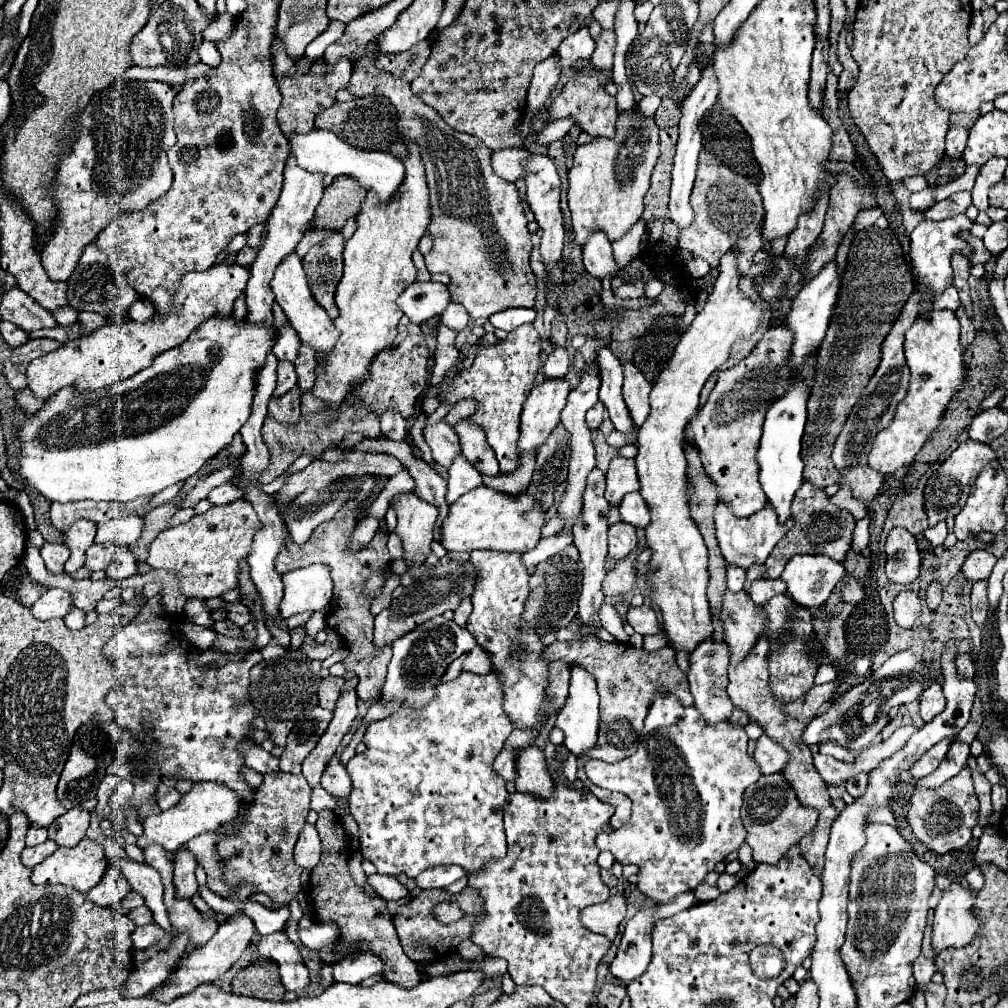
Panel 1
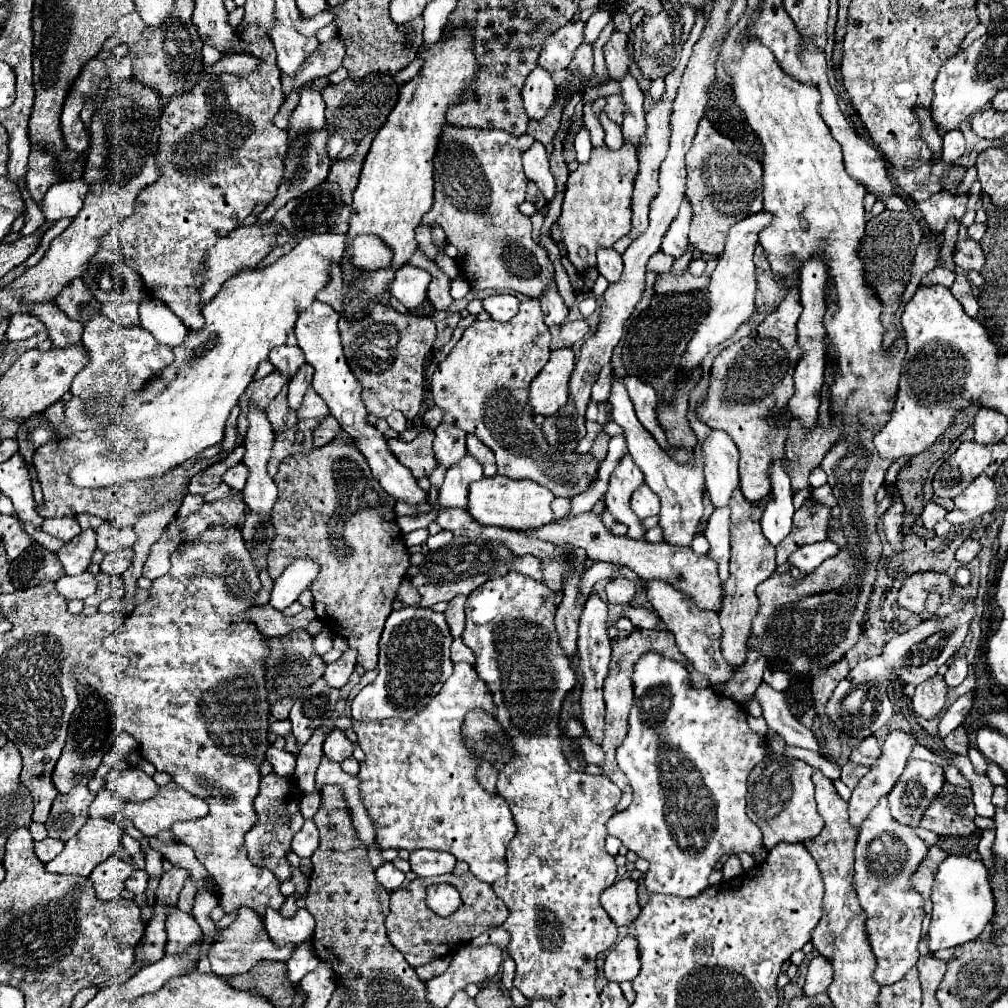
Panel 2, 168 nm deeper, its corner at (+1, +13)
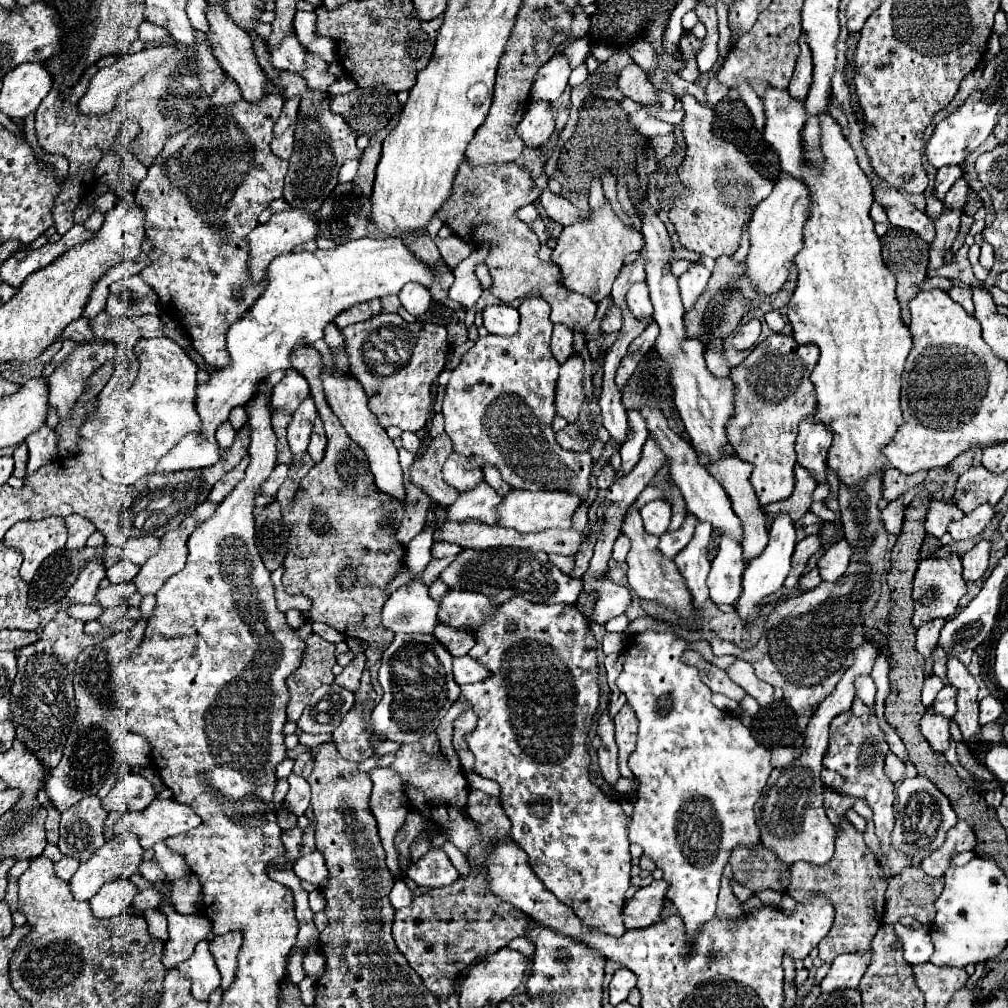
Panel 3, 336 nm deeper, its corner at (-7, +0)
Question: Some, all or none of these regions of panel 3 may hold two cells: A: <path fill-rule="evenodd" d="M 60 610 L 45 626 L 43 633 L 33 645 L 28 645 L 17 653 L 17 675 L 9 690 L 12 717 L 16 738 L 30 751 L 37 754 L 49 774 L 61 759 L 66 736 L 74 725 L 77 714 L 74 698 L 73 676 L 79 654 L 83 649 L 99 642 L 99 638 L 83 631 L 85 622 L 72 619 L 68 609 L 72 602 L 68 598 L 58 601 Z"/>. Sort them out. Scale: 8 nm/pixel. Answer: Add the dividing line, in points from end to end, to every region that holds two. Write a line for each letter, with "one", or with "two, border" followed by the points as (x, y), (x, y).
A: one

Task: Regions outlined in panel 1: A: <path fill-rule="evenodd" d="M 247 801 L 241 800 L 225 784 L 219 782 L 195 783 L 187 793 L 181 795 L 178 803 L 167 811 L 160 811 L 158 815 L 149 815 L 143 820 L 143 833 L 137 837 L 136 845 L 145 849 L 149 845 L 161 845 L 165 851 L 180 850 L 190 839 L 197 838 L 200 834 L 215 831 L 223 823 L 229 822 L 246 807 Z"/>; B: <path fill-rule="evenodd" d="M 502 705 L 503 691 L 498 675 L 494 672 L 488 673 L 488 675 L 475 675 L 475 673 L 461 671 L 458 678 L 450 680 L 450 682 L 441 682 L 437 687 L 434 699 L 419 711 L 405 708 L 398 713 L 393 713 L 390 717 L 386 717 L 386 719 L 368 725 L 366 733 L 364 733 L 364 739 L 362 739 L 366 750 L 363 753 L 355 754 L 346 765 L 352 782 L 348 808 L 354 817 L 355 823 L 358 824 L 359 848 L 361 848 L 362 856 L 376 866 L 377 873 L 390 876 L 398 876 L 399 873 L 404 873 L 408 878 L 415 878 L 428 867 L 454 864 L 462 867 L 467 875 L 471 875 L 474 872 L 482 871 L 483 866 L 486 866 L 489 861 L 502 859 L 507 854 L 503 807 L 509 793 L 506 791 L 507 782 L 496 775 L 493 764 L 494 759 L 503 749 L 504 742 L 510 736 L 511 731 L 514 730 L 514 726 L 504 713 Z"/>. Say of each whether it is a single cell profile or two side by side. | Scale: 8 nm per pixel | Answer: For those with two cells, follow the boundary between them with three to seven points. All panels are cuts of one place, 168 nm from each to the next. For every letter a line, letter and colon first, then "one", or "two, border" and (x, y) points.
A: one
B: one

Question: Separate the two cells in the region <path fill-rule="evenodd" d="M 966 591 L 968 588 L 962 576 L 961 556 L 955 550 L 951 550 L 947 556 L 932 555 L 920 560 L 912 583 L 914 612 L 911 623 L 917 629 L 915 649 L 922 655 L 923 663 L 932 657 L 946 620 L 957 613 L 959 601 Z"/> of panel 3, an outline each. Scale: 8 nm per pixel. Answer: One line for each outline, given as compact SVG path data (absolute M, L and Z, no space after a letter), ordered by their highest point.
M951 550L947 556L930 556L920 560L919 566L912 583L913 616L911 623L915 629L924 626L924 623L933 619L943 618L948 620L957 613L960 599L968 591L966 581L962 576L961 556Z
M937 618L932 622L924 623L924 626L918 627L916 632L915 649L922 655L922 662L928 662L932 657L942 628L945 626L946 619Z

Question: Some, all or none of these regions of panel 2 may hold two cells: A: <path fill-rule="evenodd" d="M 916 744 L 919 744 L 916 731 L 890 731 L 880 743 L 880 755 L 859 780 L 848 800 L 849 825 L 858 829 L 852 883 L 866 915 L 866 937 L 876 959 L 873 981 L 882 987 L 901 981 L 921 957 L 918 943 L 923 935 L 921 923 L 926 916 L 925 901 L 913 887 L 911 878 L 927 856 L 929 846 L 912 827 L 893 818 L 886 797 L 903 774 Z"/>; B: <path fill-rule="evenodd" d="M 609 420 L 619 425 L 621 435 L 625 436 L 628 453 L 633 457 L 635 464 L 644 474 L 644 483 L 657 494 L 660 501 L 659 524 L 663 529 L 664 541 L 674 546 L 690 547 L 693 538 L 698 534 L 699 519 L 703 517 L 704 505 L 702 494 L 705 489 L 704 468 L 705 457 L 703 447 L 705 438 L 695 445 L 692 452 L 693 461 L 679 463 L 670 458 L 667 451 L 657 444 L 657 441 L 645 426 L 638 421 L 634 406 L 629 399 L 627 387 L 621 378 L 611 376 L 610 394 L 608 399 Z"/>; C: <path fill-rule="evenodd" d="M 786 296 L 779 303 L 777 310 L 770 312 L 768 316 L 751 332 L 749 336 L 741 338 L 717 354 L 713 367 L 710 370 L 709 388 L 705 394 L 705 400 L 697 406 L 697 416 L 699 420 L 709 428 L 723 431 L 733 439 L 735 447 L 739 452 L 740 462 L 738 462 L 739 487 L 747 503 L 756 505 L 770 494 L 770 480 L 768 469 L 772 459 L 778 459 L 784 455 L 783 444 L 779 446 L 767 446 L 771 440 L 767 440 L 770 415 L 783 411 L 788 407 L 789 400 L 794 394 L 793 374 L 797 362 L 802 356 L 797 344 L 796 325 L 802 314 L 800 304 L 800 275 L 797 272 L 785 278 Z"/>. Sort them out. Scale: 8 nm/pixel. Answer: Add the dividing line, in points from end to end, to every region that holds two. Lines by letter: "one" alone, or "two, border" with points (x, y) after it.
A: two, border (885, 797), (883, 796), (870, 810), (859, 829)
B: one
C: one

